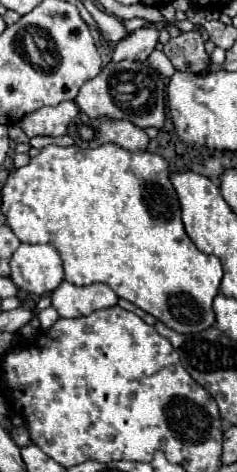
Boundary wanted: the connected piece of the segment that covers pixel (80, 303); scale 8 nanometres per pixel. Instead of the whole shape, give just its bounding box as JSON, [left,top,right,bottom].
[51,281,117,317]

